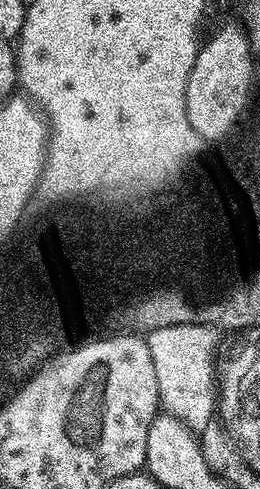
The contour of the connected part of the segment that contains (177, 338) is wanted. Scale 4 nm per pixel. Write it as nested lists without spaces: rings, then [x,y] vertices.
[[[211,325],[161,329],[147,332],[146,335],[150,357],[154,357],[154,373],[158,377],[159,406],[175,419],[181,419],[193,433],[210,426],[218,407],[216,346],[220,343],[220,335],[221,332]]]

